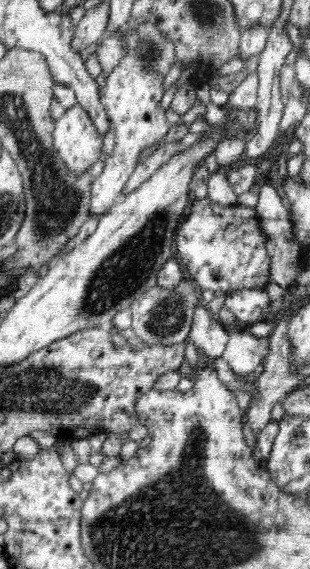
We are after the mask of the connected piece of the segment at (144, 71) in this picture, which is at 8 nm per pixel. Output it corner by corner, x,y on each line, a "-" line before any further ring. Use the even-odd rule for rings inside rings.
150,21
143,23
139,29
121,28
113,37
124,44
126,56
120,64
106,76
105,94
102,104
107,110
110,124
115,127
116,145
104,161
101,175
92,183
89,214
104,215
109,208
122,199
120,193
135,172
141,151
147,146
161,140
171,125
165,118
165,111
160,106
164,95
163,79
175,64
175,43
167,39
161,30

